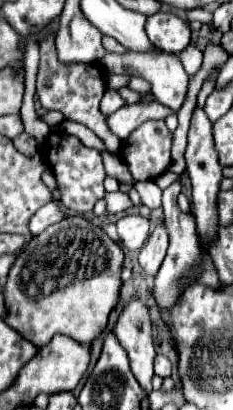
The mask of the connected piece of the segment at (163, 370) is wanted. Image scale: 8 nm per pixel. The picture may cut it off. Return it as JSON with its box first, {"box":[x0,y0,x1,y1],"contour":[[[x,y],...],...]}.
{"box":[155,355,171,379],"contour":[[[165,355],[155,357],[155,375],[163,377],[163,379],[171,375],[171,361]]]}

